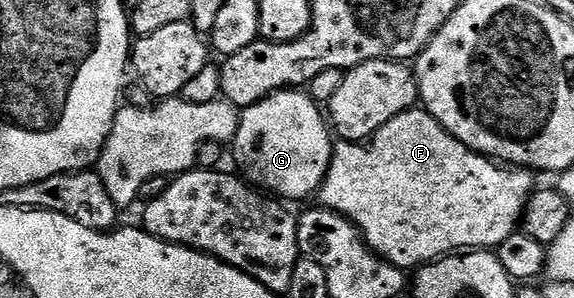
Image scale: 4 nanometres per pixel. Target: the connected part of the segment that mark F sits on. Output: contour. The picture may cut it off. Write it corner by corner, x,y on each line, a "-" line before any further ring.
414,108
395,116
387,124
383,124
383,128
379,128
373,133
372,138
364,142
338,141
333,147
329,170
320,186
319,197
321,196
320,205
324,209
333,210
356,224
370,250
386,258
392,266
399,266
402,270
409,272
414,268
435,262
438,258
452,256
458,252
496,248
499,244
503,244
503,240
507,240
507,236
518,233
523,222
525,205
529,203
529,197
533,195
535,189
533,178
534,175
524,168
502,168
493,159
476,154
471,148
467,148
467,144
455,140
455,136
451,136
451,132
447,132
447,128
439,124
439,120
432,118
428,110

